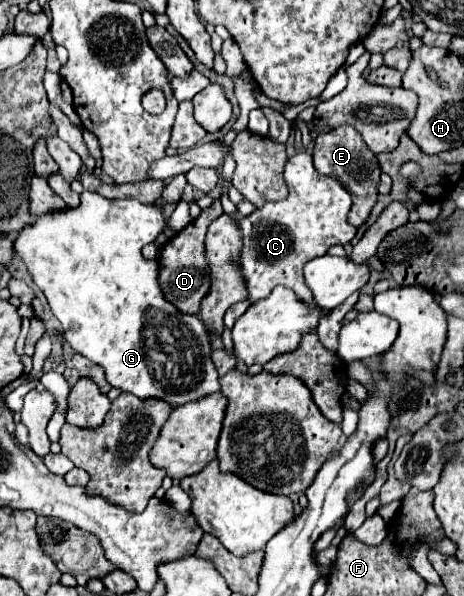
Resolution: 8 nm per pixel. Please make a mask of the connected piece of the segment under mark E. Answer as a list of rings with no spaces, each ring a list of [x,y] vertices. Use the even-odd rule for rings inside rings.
[[[337,127],[327,133],[321,133],[315,139],[313,161],[315,161],[315,169],[321,175],[329,175],[337,179],[351,193],[353,207],[349,211],[349,223],[353,223],[355,227],[361,227],[367,221],[371,207],[375,205],[375,199],[377,199],[381,169],[375,159],[375,153],[369,151],[369,147],[365,147],[363,139],[357,135],[357,131],[353,131],[353,127]]]

